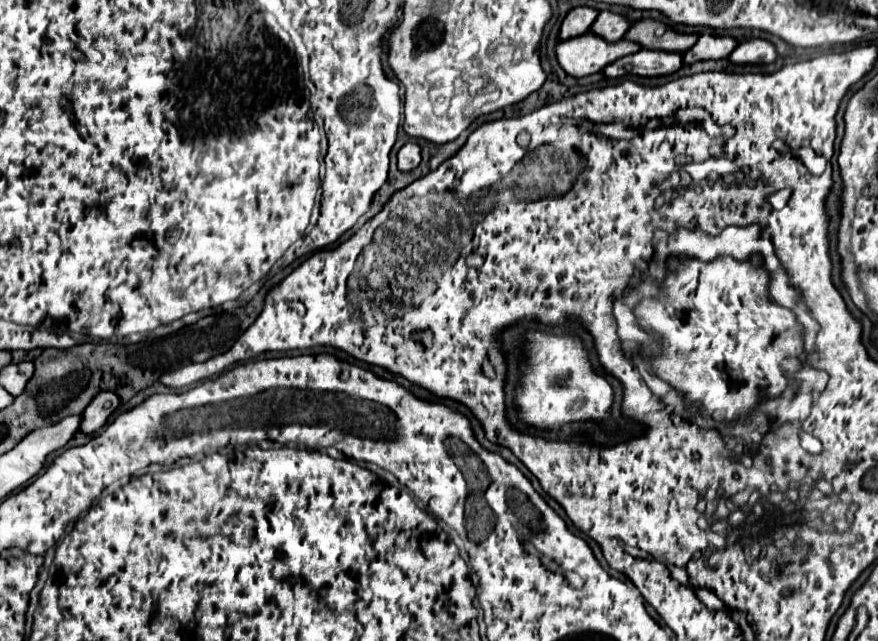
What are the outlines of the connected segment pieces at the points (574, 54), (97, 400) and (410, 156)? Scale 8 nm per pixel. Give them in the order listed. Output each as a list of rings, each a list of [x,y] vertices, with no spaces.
[[[585,33],[571,37],[569,41],[561,41],[557,45],[557,59],[561,67],[573,75],[573,77],[585,77],[597,71],[603,71],[609,63],[637,53],[641,45],[633,45],[633,41],[615,41],[609,43],[601,39],[601,35],[595,33]]]
[[[105,391],[105,393],[99,393],[97,397],[93,397],[93,401],[83,411],[81,431],[83,433],[93,433],[99,427],[103,427],[107,417],[119,407],[119,403],[121,403],[121,399],[113,391]]]
[[[405,143],[397,153],[397,167],[399,171],[411,171],[421,161],[421,149],[417,143]]]

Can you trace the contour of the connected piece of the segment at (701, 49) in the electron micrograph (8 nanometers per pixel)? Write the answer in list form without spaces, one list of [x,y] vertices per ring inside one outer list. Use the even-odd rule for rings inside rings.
[[[701,35],[699,41],[683,53],[683,61],[687,65],[695,63],[695,61],[703,61],[703,59],[721,59],[721,57],[729,57],[731,51],[737,47],[737,41],[729,35]]]

